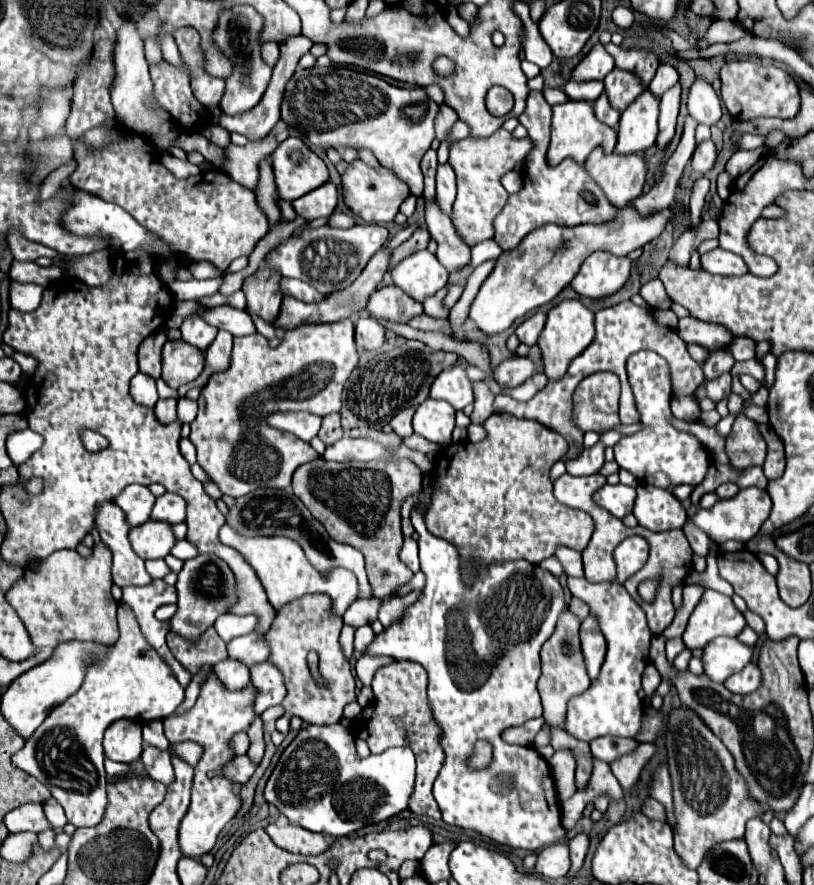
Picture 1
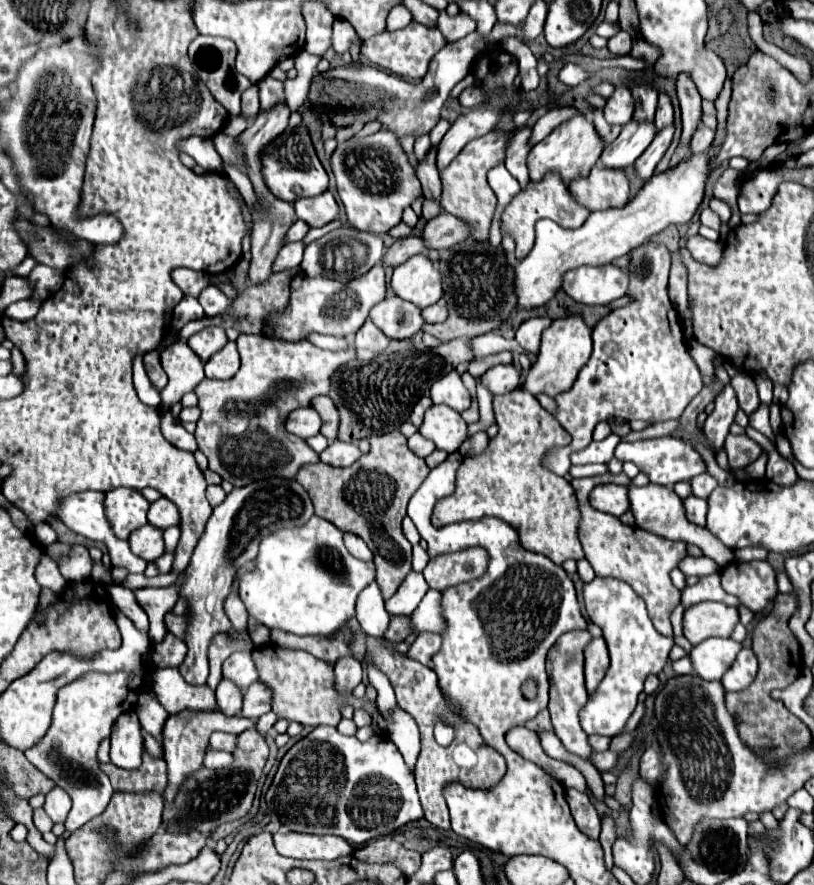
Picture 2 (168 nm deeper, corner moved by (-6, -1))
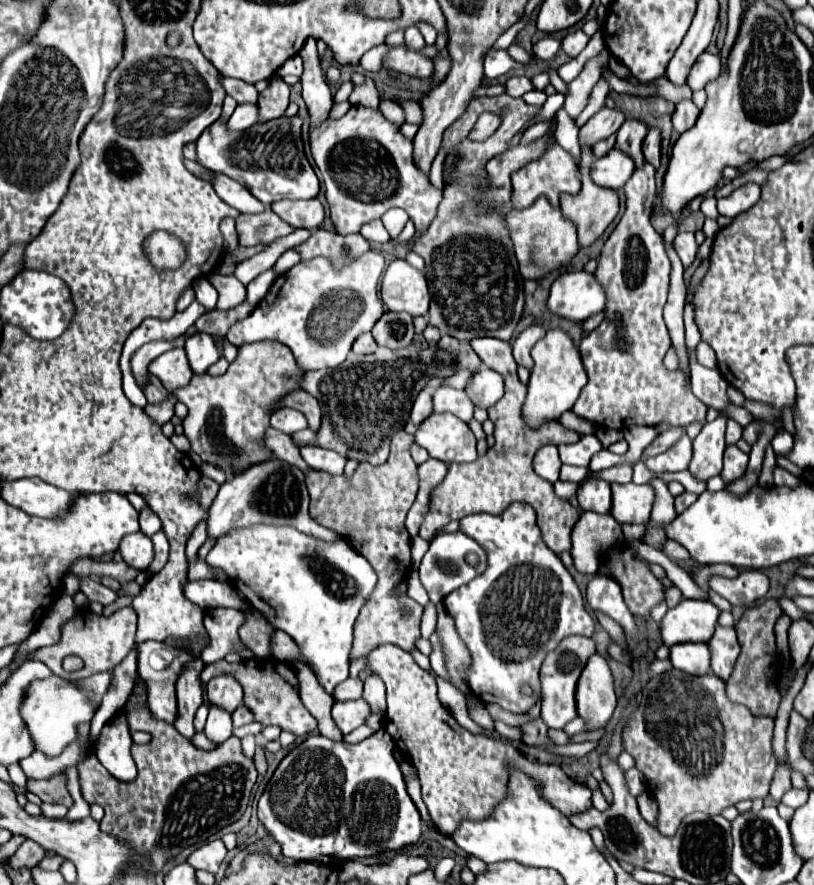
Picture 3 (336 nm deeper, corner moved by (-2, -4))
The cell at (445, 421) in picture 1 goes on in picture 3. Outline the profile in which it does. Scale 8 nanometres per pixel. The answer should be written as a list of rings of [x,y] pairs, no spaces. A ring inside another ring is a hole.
[[[431,413],[415,431],[415,441],[443,463],[475,461],[475,435],[465,421],[449,413]]]

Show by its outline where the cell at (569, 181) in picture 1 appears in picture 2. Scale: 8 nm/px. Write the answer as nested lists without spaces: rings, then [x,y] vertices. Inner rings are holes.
[[[545,174],[545,178],[541,182],[529,182],[529,186],[519,192],[511,204],[505,208],[503,216],[501,216],[501,226],[507,234],[513,236],[517,248],[515,248],[515,256],[521,260],[529,254],[529,250],[533,248],[535,242],[535,222],[541,218],[549,218],[553,222],[557,222],[561,228],[579,228],[583,226],[585,218],[589,216],[589,212],[583,206],[577,206],[577,202],[573,202],[567,186],[561,182],[559,174]]]

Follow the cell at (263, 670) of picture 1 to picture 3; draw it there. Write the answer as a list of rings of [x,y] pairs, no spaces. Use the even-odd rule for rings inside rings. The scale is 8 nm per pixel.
[[[239,705],[233,711],[233,727],[241,727],[241,725],[247,725],[251,721],[253,721],[253,713],[245,705]]]

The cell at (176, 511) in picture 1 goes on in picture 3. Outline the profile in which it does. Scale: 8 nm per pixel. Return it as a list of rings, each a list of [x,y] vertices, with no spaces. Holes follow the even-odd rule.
[[[145,507],[141,513],[139,513],[139,525],[141,525],[141,531],[145,533],[145,535],[155,535],[157,531],[161,531],[161,519],[149,509],[149,507]]]

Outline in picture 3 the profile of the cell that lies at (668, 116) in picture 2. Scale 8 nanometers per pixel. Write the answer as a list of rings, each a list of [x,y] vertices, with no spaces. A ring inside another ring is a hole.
[[[651,127],[643,141],[643,155],[655,167],[659,167],[659,157],[661,157],[659,149],[661,149],[661,131],[657,127]]]

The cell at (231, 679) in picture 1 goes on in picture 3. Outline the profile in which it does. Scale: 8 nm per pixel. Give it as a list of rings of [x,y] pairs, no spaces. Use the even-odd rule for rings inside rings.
[[[211,705],[209,709],[209,717],[207,717],[207,725],[205,725],[205,733],[207,737],[221,745],[223,741],[227,741],[231,737],[233,725],[231,725],[231,713],[225,713],[225,709]]]

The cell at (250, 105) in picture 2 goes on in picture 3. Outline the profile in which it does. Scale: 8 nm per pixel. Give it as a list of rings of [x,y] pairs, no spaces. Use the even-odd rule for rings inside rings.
[[[241,103],[241,105],[237,105],[235,113],[231,115],[227,127],[229,127],[229,131],[245,131],[255,123],[257,123],[257,105]]]

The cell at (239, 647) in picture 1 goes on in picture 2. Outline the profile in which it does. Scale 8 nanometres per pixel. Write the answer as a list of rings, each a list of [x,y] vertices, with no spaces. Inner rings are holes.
[[[235,652],[223,662],[223,678],[235,682],[241,690],[257,680],[257,668],[253,666],[251,652]]]

